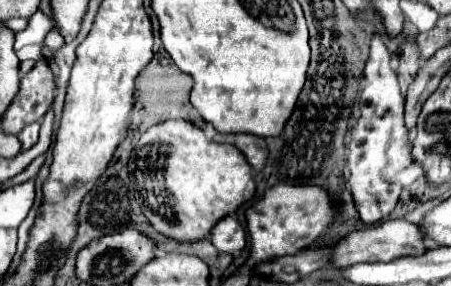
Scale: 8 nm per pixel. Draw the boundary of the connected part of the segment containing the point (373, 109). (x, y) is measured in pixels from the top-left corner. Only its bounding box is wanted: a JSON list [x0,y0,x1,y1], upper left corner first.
[347,34,413,224]

